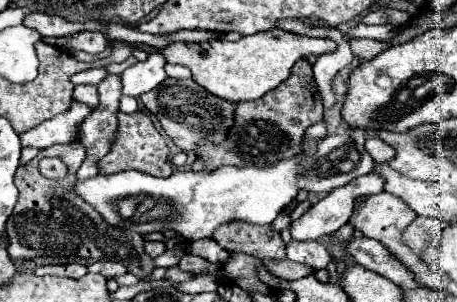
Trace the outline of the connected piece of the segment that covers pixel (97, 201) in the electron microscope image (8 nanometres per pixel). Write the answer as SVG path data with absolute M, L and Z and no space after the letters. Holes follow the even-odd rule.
M343 127L341 133L327 133L323 139L315 141L315 153L305 153L305 141L301 145L301 153L295 157L287 157L285 161L277 161L275 165L265 167L217 167L213 171L175 171L171 177L161 179L153 177L141 171L121 171L113 173L109 177L97 175L89 181L77 181L75 189L77 193L95 207L97 213L103 215L103 219L109 225L117 225L123 229L131 229L141 235L149 233L161 233L163 227L171 227L177 231L177 235L185 237L187 241L207 239L213 237L215 229L225 223L251 223L251 225L269 225L277 213L281 213L293 197L303 189L307 193L329 193L335 187L347 185L355 177L371 173L375 161L363 147L365 133L363 129L347 129ZM135 197L153 197L171 201L175 205L175 215L167 221L133 221L125 219L119 211L119 205L123 199L135 199Z

